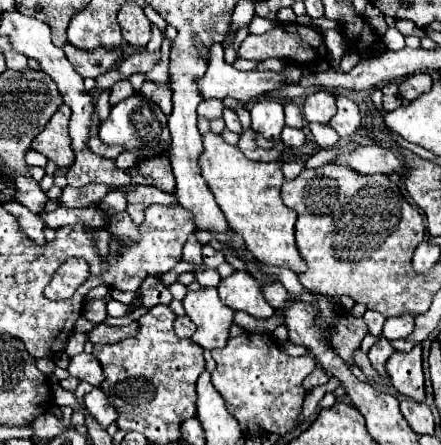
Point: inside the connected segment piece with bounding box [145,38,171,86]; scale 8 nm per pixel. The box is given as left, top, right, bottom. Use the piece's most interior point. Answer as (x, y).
(159, 74)

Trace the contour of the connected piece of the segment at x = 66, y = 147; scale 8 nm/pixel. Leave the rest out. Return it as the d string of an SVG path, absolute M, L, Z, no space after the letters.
M61 104L59 110L51 116L47 126L41 130L41 134L31 144L33 150L45 154L59 168L69 168L75 160L73 150L71 150L69 130L67 130L69 116L71 116L71 108Z

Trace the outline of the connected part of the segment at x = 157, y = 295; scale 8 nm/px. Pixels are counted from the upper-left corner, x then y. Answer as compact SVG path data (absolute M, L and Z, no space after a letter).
M149 276L149 280L145 280L137 292L139 296L139 304L143 306L157 306L157 304L169 304L171 302L171 294L167 290L167 286L163 286L159 282L159 278Z

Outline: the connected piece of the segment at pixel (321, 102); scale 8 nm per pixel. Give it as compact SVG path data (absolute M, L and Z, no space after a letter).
M317 92L305 98L303 104L303 118L313 124L329 124L329 120L335 116L335 98L327 92Z

